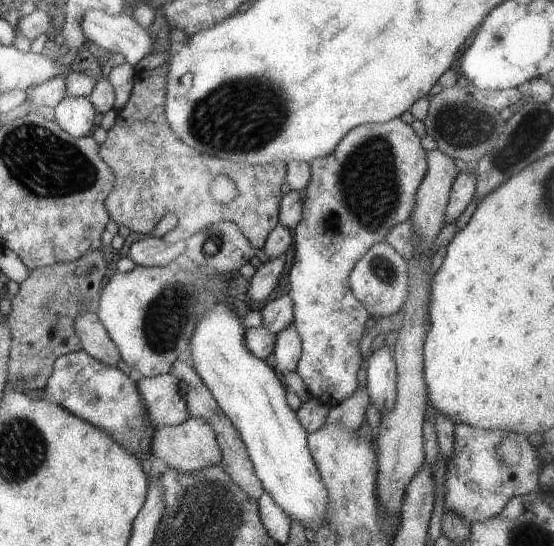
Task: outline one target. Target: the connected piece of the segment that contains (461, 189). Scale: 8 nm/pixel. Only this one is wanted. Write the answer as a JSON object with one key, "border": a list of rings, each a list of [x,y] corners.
{"border":[[[473,167],[467,172],[459,172],[452,183],[449,199],[445,206],[445,222],[454,222],[473,200],[476,175]]]}

